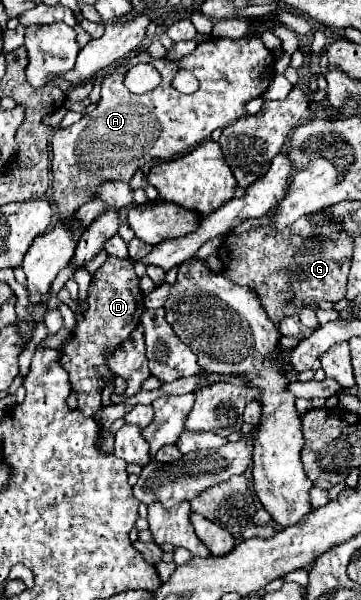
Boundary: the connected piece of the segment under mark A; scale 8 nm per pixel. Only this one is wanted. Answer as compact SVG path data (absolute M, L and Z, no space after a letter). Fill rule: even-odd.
M245 35L241 39L209 37L177 65L167 59L153 59L145 51L135 57L135 63L151 63L161 73L161 83L153 91L145 95L127 91L123 79L131 67L129 61L103 77L101 99L95 111L83 115L79 123L59 127L51 137L53 203L61 219L73 215L79 205L91 201L97 183L105 179L129 181L145 163L183 156L181 153L209 139L215 129L225 129L245 117L245 103L261 97L275 75L275 53L267 49L257 35ZM179 67L191 71L199 79L199 89L193 95L183 95L171 87Z

